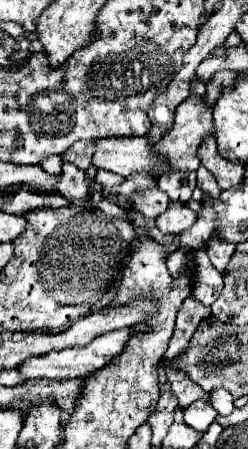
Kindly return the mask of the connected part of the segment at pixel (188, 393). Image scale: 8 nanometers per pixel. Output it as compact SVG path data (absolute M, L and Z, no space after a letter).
M167 368L167 380L179 400L179 408L183 410L191 406L195 400L209 400L209 394L199 390L199 386L195 386L195 382L191 382L191 378L187 378L187 374L183 372L175 372Z

